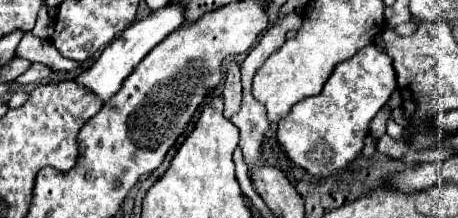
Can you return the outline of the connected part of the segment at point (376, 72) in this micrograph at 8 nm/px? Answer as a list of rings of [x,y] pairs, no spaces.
[[[376,45],[362,47],[354,57],[334,67],[330,79],[316,97],[302,99],[292,107],[292,113],[278,123],[276,137],[296,165],[304,167],[314,177],[326,179],[334,171],[348,167],[362,151],[372,117],[386,105],[394,89],[396,73],[392,59],[378,51]]]

